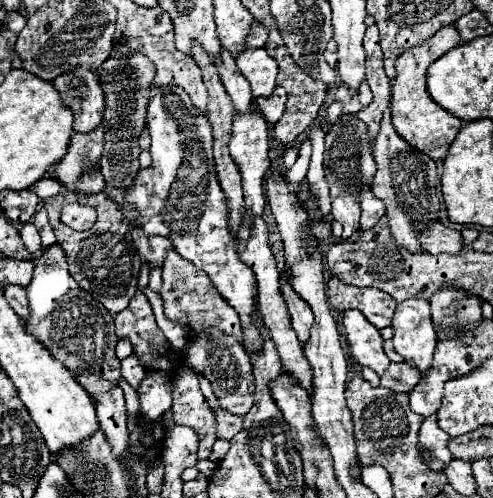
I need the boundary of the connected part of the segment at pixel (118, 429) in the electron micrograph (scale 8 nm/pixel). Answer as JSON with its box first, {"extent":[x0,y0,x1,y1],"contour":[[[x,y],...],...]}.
{"extent":[75,370,127,454],"contour":[[[85,370],[75,376],[77,382],[87,390],[97,410],[97,420],[113,448],[115,454],[121,454],[127,448],[127,410],[123,392],[116,385],[97,377]]]}

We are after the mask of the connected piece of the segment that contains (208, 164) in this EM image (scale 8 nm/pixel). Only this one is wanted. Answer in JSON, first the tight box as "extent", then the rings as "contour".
{"extent":[105,86,263,354],"contour":[[[163,86],[155,90],[157,94],[151,98],[151,104],[147,108],[147,130],[151,136],[151,158],[153,164],[147,170],[141,170],[135,178],[135,184],[129,192],[115,192],[111,186],[105,188],[105,194],[109,194],[113,200],[117,200],[131,222],[141,224],[141,228],[147,234],[159,234],[167,236],[173,242],[173,248],[189,262],[193,262],[197,268],[205,270],[211,278],[217,292],[225,298],[225,302],[235,308],[235,312],[241,318],[243,328],[243,348],[247,354],[261,352],[263,350],[263,336],[259,332],[259,326],[253,320],[253,312],[257,308],[257,284],[255,274],[251,268],[243,266],[235,252],[235,240],[231,238],[231,226],[227,222],[227,202],[225,194],[217,182],[215,176],[215,162],[213,162],[213,132],[209,120],[191,104],[191,98],[181,86]]]}

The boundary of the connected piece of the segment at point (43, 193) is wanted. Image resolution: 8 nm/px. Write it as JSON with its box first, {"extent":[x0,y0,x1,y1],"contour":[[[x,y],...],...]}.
{"extent":[31,178,61,200],"contour":[[[43,178],[31,186],[31,192],[35,192],[41,200],[45,200],[49,196],[57,196],[59,190],[61,190],[61,184],[57,180],[47,180],[47,178]]]}

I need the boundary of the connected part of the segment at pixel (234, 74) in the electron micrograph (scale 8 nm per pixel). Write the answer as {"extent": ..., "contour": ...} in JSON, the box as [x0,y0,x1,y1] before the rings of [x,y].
{"extent":[215,48,253,112],"contour":[[[221,48],[219,60],[215,60],[215,66],[217,66],[217,72],[223,80],[223,86],[225,86],[227,94],[231,96],[231,100],[235,104],[235,110],[237,112],[247,112],[253,104],[251,88],[249,88],[247,80],[243,78],[243,74],[237,70],[235,58],[231,56],[231,52]]]}

